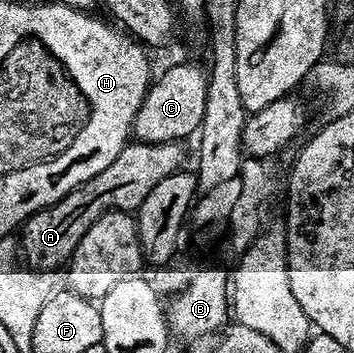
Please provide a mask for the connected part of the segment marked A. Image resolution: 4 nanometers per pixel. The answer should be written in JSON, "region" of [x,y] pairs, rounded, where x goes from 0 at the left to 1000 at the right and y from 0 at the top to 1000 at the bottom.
{"region":[[[364,402],[288,482],[288,493],[266,493],[260,510],[223,521],[203,544],[189,544],[164,572],[136,589],[107,595],[93,612],[79,615],[62,637],[51,669],[51,691],[62,705],[82,751],[105,765],[136,759],[178,762],[201,737],[220,686],[232,686],[232,663],[288,618],[288,606],[319,595],[373,601],[393,592],[395,575],[480,493],[511,484],[520,465],[520,416],[508,402],[458,402],[455,408],[398,408]]]}

